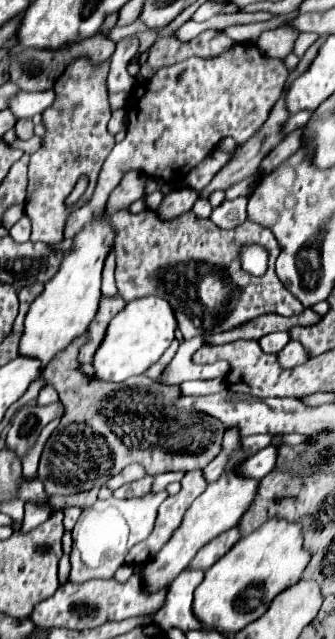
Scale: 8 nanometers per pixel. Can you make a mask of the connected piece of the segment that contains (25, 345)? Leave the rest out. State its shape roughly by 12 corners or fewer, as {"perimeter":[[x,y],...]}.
{"perimeter":[[99,214],[25,318],[43,366],[87,330],[115,228]]}

